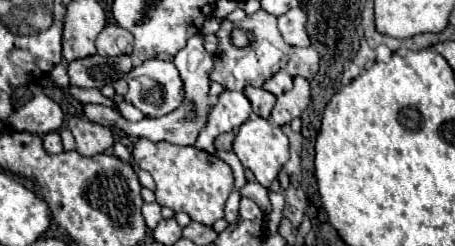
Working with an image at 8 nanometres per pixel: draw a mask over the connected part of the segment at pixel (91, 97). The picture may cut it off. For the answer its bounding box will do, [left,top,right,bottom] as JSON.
[69,86,113,108]

